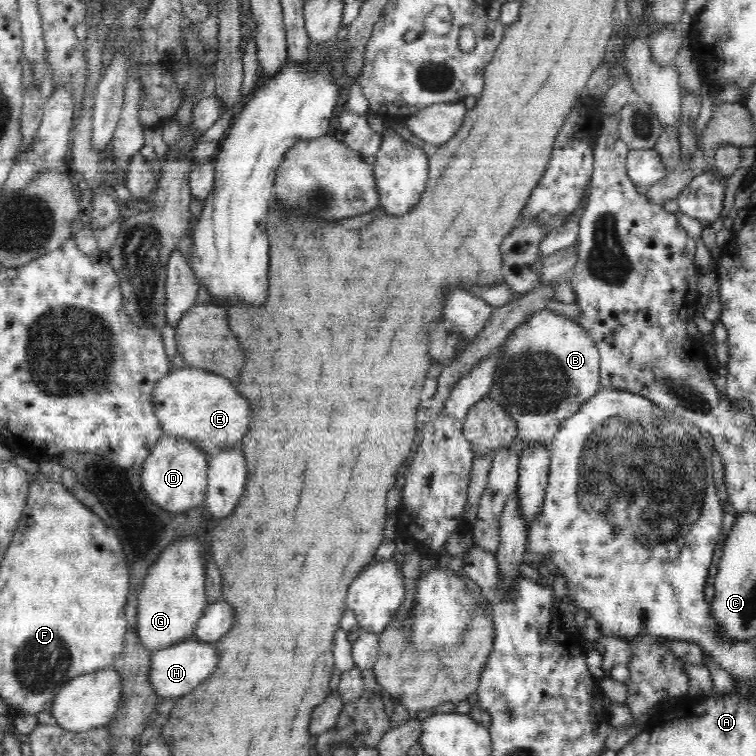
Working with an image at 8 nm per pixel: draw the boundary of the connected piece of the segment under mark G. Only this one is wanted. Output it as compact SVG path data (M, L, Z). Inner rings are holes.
M198 536L180 538L149 566L137 597L137 634L146 649L155 652L193 638L198 620L209 605L204 596L204 559L200 556L204 546Z

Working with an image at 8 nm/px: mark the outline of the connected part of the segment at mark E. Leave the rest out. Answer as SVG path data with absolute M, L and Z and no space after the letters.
M194 367L173 368L153 386L153 414L160 423L161 434L185 438L209 455L240 446L251 420L246 402L240 400L227 378Z

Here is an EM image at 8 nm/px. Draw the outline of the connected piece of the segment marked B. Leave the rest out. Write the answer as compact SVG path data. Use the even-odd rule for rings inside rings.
M546 309L531 314L528 322L507 338L486 398L506 407L516 421L518 440L524 445L544 444L549 449L562 422L600 389L596 343L576 320Z

